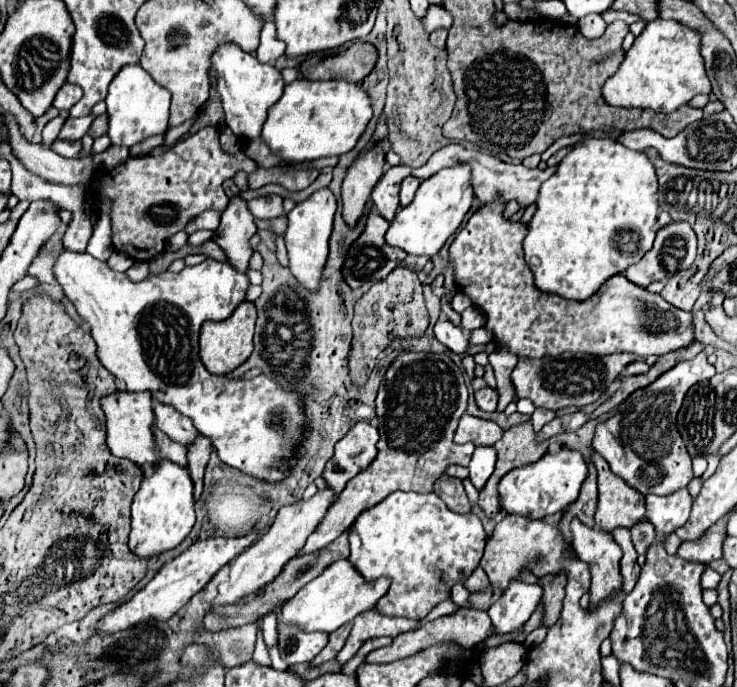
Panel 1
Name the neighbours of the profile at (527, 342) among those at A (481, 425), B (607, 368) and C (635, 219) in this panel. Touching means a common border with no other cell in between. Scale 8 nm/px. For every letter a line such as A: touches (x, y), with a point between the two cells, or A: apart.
A: apart
B: touches (581, 352)
C: touches (554, 292)

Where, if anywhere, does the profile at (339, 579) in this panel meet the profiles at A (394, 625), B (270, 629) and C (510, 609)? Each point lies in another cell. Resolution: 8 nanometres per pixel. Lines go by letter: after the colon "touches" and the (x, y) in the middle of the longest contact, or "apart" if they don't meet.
A: touches (362, 612)
B: touches (277, 618)
C: apart

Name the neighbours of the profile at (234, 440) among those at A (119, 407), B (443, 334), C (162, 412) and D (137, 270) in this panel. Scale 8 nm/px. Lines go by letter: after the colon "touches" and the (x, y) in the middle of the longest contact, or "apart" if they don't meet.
A: touches (141, 391)
B: apart
C: touches (179, 412)
D: touches (134, 281)

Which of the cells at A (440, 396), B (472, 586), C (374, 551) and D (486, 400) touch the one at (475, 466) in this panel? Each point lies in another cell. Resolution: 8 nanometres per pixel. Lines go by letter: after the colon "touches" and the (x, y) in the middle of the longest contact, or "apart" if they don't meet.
A: touches (471, 455)
B: apart
C: apart
D: apart

